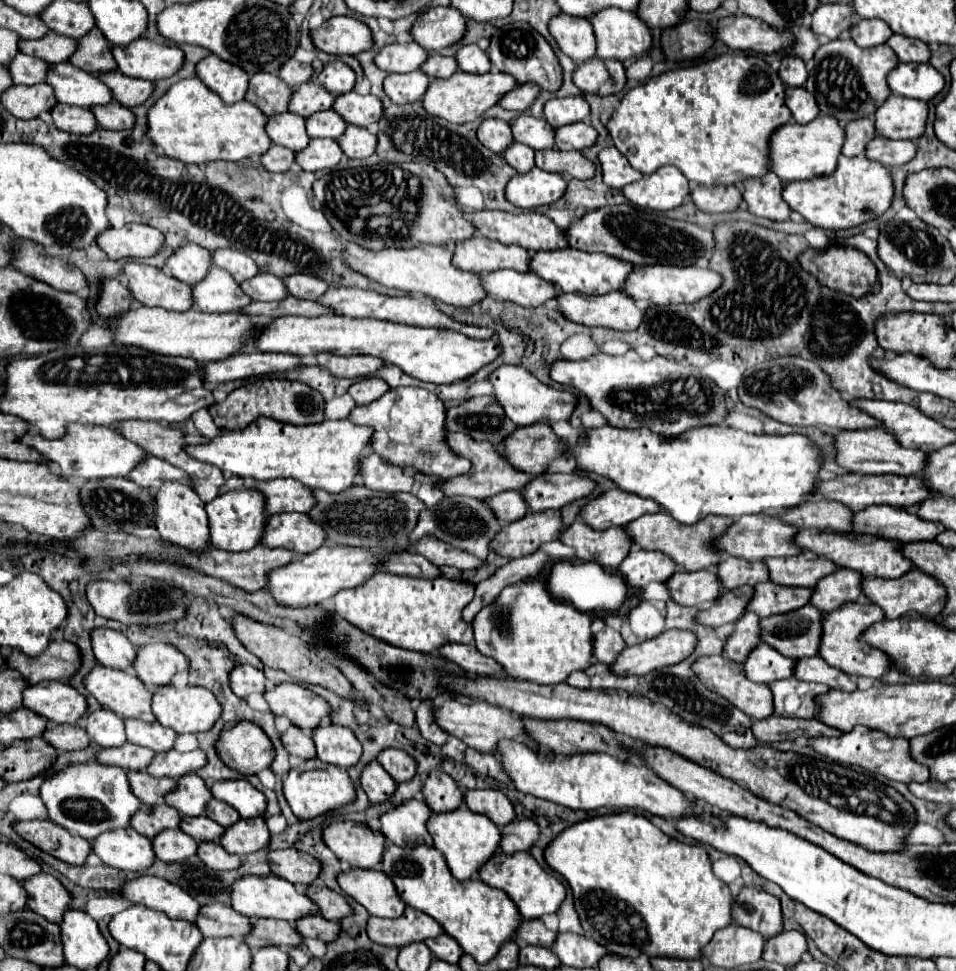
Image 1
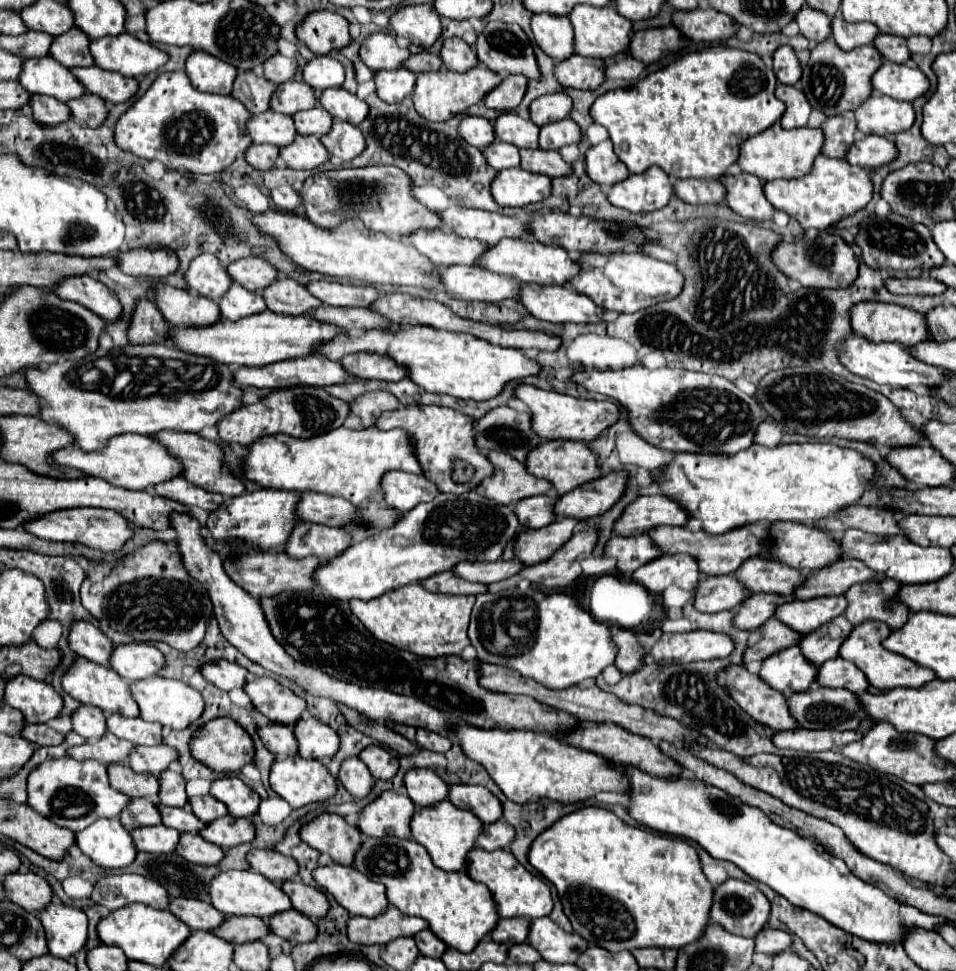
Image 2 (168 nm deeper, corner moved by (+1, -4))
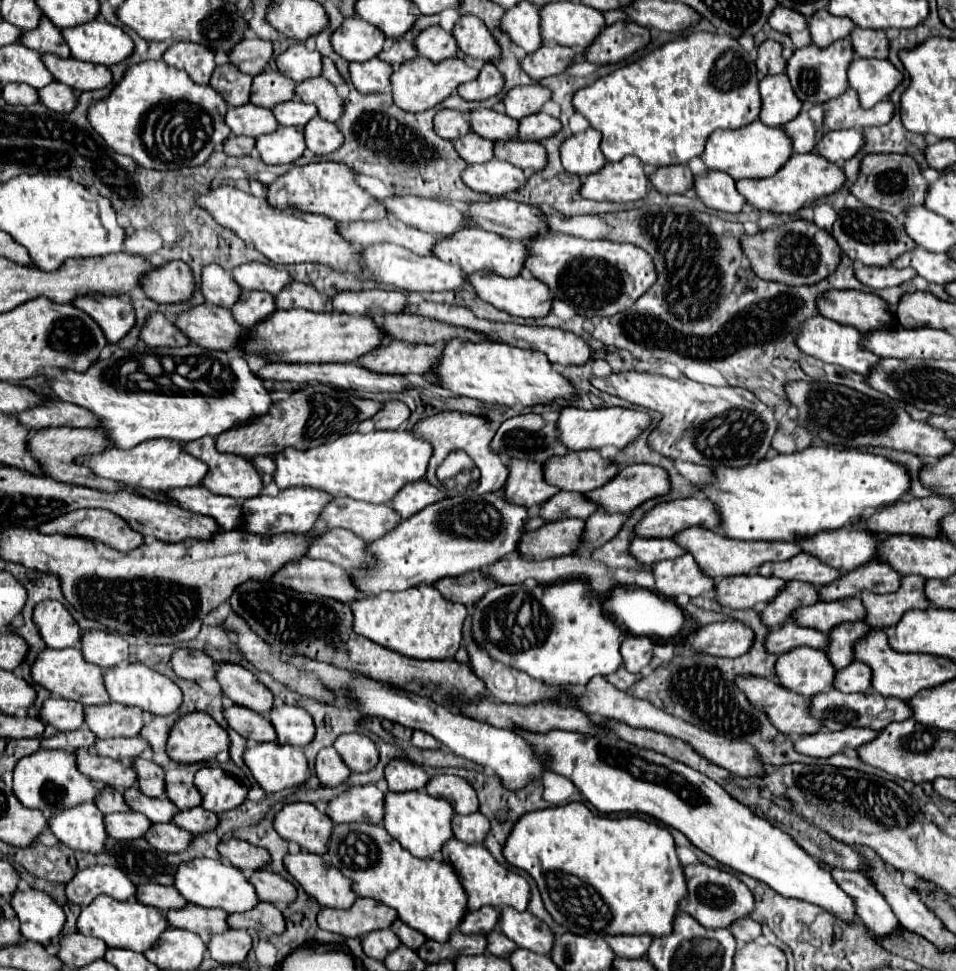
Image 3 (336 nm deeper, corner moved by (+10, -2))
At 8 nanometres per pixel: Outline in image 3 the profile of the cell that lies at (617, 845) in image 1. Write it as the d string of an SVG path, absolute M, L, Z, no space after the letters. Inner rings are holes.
M566 803L560 807L550 807L550 809L540 809L534 813L524 813L518 819L518 825L514 825L510 837L506 839L506 847L504 847L504 857L510 865L524 869L538 885L538 891L542 895L544 907L546 911L552 915L552 919L562 925L564 929L568 929L570 933L576 935L584 935L584 937L596 937L596 933L600 935L652 935L652 937L662 937L662 935L670 935L672 933L672 919L674 919L674 911L678 907L678 901L686 895L686 881L682 875L682 865L678 863L676 857L676 845L672 835L668 833L666 827L660 827L656 821L646 821L640 817L602 817L592 813L584 803Z

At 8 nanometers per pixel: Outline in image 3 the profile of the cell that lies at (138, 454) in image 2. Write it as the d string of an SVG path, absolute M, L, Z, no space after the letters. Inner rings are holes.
M154 439L154 441L144 441L142 445L136 445L134 449L106 449L104 453L90 455L86 457L86 465L98 475L106 477L112 481L120 481L130 487L140 487L140 489L150 489L158 493L168 493L170 489L178 487L196 487L202 485L208 465L196 459L194 455L186 453L182 443L178 441L166 441L166 439Z

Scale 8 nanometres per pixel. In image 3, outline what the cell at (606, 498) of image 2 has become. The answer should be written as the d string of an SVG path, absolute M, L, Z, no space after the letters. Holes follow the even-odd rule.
M630 465L608 481L604 487L586 493L598 507L608 513L630 513L648 499L658 499L670 493L670 477L656 465Z

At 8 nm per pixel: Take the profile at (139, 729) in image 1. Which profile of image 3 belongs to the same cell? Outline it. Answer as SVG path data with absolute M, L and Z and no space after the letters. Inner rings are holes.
M114 701L86 707L84 719L88 729L100 739L136 737L142 729L142 709L118 705Z

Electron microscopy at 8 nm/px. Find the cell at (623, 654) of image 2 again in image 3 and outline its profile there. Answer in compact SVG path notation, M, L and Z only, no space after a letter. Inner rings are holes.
M626 635L622 641L622 657L624 657L624 667L630 673L640 673L644 671L652 657L654 657L654 641L650 637L634 637L634 635Z

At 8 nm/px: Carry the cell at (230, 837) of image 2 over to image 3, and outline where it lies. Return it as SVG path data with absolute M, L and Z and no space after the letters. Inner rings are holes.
M196 807L196 809L178 811L178 817L174 817L174 823L178 827L190 831L192 835L198 835L198 833L214 829L218 825L218 817L202 807Z

